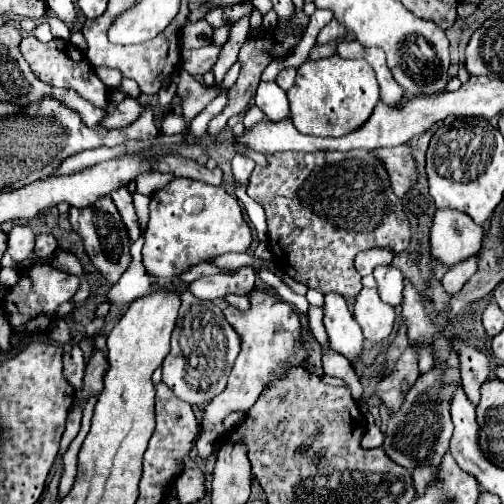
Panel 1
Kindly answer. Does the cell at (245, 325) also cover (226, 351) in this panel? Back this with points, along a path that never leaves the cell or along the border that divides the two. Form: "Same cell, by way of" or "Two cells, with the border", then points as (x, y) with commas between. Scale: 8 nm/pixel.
Two cells, with the border (207, 402), (212, 401), (214, 397), (217, 397), (224, 391), (229, 374), (238, 353), (241, 351), (240, 334), (228, 323), (223, 310)

